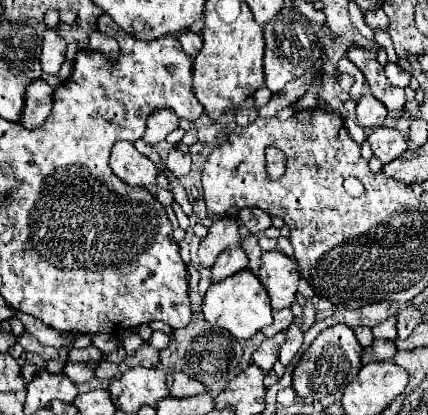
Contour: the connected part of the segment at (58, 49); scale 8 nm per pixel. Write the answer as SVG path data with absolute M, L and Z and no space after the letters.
M47 30L45 32L45 44L43 44L43 52L41 52L41 68L47 74L57 76L61 64L65 62L65 40L55 32L55 30Z

